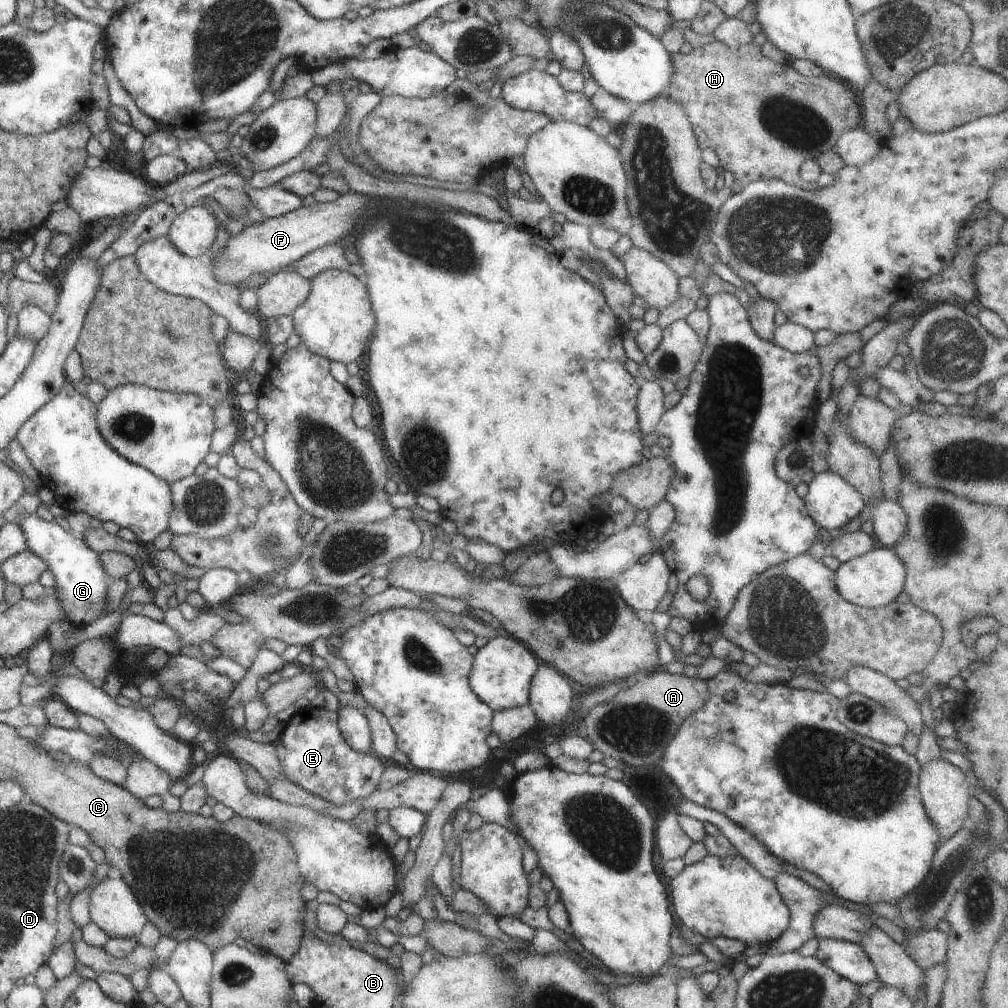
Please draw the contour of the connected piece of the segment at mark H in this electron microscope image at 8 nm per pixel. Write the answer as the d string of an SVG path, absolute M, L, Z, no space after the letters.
M714 41L701 48L693 48L687 54L673 53L671 68L673 74L669 78L667 98L681 106L699 149L713 149L719 159L719 167L733 174L734 186L730 189L733 194L759 179L799 185L799 169L805 160L815 159L830 150L843 130L860 125L857 95L843 82L827 74L801 76L791 66L765 58L759 46L752 43L729 47Z

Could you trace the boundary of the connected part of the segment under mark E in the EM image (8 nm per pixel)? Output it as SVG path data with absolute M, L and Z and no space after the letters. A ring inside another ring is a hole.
M308 706L297 711L286 721L272 746L287 781L317 798L331 802L331 806L335 807L356 803L359 798L375 792L386 765L371 752L351 750L339 734L337 714L324 708Z

